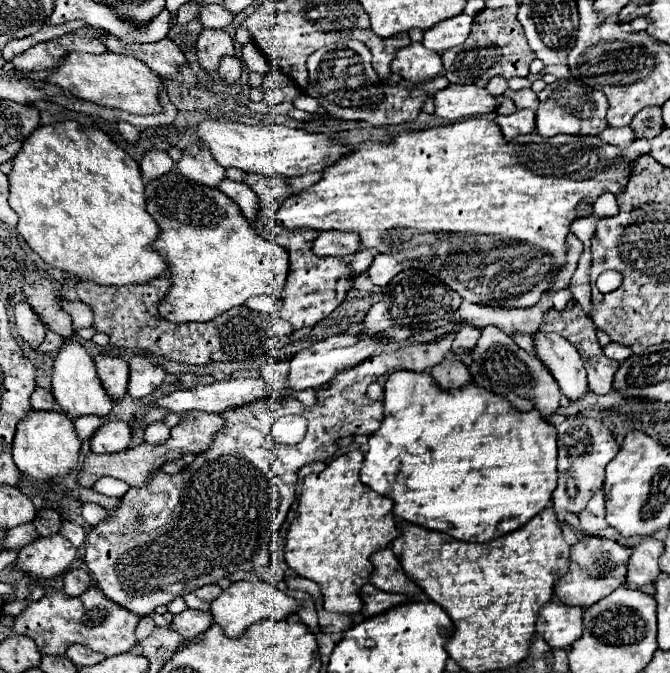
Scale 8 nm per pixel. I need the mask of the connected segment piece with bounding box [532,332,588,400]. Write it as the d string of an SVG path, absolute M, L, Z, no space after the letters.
M534 332L534 350L536 356L546 364L550 374L560 386L560 392L568 400L578 400L588 390L588 380L584 372L584 364L580 360L580 354L568 340L564 340L560 334L544 334Z

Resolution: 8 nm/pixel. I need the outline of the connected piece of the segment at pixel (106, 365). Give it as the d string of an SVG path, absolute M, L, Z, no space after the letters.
M98 354L94 358L98 376L106 388L106 392L118 400L126 394L128 388L128 364L118 358L118 356L108 356L108 354Z

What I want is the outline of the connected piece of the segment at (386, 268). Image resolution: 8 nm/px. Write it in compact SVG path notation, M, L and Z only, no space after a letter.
M378 254L368 270L372 284L376 286L386 286L398 272L402 272L402 264L388 254Z

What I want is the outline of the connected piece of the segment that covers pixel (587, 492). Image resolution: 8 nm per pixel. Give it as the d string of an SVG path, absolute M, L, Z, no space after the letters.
M566 418L558 426L558 488L554 490L554 510L582 512L596 490L604 486L604 468L618 454L618 444L612 430L594 418Z

